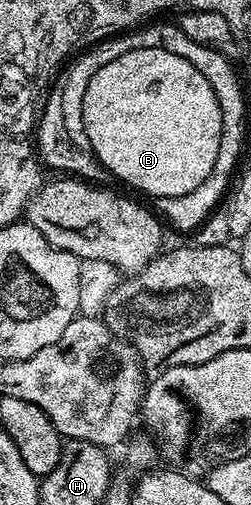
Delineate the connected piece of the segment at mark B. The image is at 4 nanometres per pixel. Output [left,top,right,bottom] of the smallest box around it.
[82,48,222,198]

